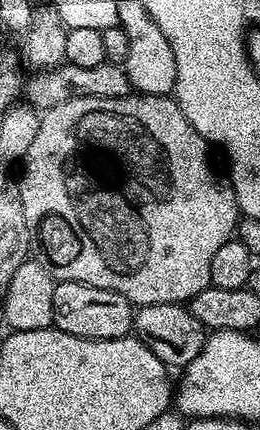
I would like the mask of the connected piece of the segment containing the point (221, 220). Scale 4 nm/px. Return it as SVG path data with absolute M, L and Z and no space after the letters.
M130 94L123 98L71 98L67 102L59 102L53 108L44 109L39 124L39 134L35 134L35 142L31 142L31 150L27 150L25 159L19 168L19 179L21 181L21 197L23 198L23 214L27 218L27 226L29 227L29 239L31 241L32 251L35 253L36 259L41 261L54 281L60 282L70 280L71 282L83 282L87 286L99 286L103 290L115 290L119 294L123 294L123 298L127 298L130 304L140 306L142 304L185 304L195 298L195 294L199 294L204 288L210 287L211 278L211 262L214 261L215 254L219 248L227 241L234 239L238 228L239 209L237 199L233 193L233 185L221 180L217 177L217 172L213 169L213 164L209 161L209 151L211 145L208 140L204 140L197 131L191 126L191 122L187 122L187 118L183 114L183 110L177 105L176 99L167 96L143 96L140 94Z

